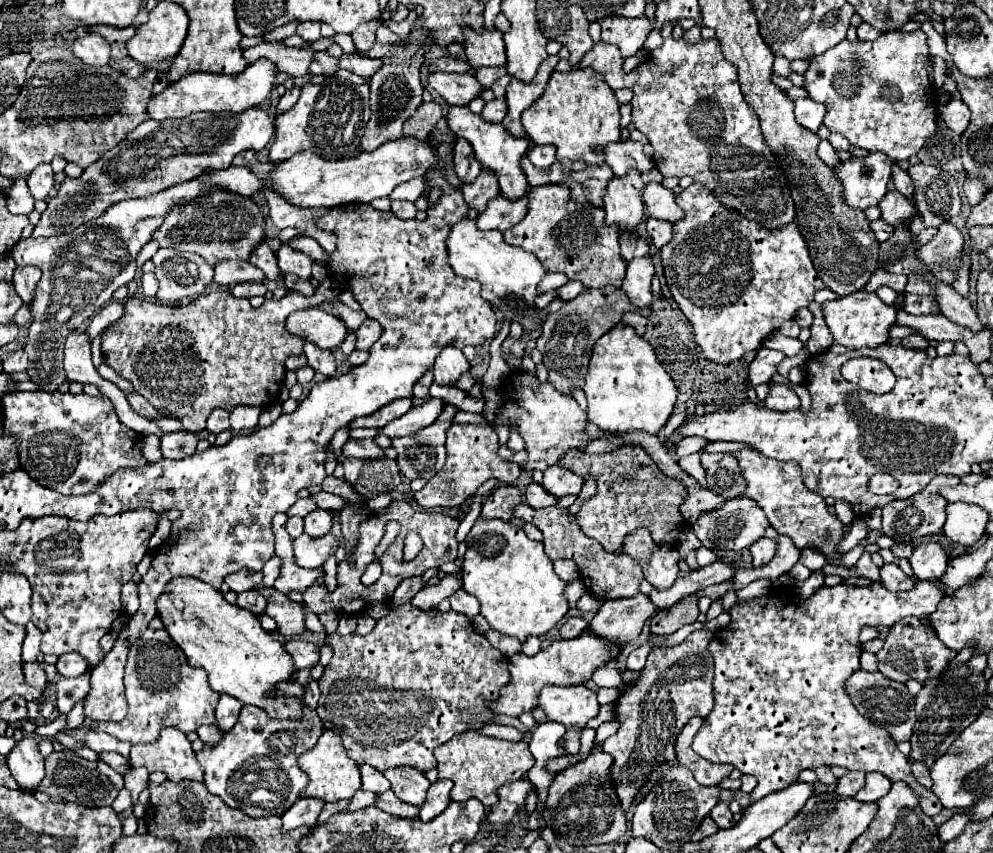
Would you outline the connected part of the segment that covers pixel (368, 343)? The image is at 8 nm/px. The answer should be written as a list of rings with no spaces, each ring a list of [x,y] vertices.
[[[366,319],[366,321],[358,327],[356,333],[358,333],[356,349],[368,351],[368,349],[378,341],[378,337],[382,335],[382,327],[380,327],[380,323],[374,321],[374,319]]]

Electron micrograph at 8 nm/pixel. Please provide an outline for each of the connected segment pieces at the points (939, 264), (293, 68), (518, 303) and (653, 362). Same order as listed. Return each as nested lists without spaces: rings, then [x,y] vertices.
[[[948,221],[938,227],[938,233],[918,249],[918,257],[926,263],[932,275],[952,285],[956,277],[956,267],[960,263],[964,239],[962,233]]]
[[[260,43],[244,51],[244,59],[248,65],[252,65],[258,59],[270,59],[278,73],[286,73],[292,77],[308,75],[308,67],[312,63],[314,51],[310,49],[290,49],[282,43]]]
[[[464,217],[452,227],[446,239],[446,247],[448,247],[448,263],[454,269],[454,273],[466,279],[480,281],[482,297],[494,303],[504,317],[508,317],[510,321],[520,321],[524,331],[530,331],[544,321],[546,315],[538,315],[540,311],[536,309],[534,299],[538,295],[536,287],[540,279],[546,275],[546,269],[534,257],[534,253],[508,245],[502,233],[488,235],[486,231],[480,231],[476,227],[476,221],[468,217]]]
[[[618,323],[596,341],[582,389],[588,397],[588,421],[612,433],[646,431],[656,435],[672,415],[678,395],[650,343],[626,323]]]

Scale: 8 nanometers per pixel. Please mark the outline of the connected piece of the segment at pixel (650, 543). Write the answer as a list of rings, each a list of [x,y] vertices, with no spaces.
[[[638,529],[626,537],[624,551],[632,559],[636,559],[642,569],[644,577],[656,589],[668,589],[676,575],[678,575],[678,551],[674,545],[658,545],[650,537],[648,529]]]

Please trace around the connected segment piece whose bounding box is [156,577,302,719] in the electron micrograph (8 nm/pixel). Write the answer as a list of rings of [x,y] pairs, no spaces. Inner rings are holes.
[[[174,577],[168,581],[166,589],[158,597],[156,603],[158,617],[164,623],[164,629],[174,639],[174,643],[184,651],[188,665],[200,667],[208,675],[208,685],[216,693],[226,693],[242,701],[244,705],[256,705],[262,707],[272,719],[298,719],[302,715],[302,705],[294,697],[280,697],[280,699],[266,699],[264,693],[274,691],[274,685],[278,681],[288,681],[290,675],[296,671],[292,665],[290,655],[284,651],[282,643],[272,639],[268,631],[262,629],[258,617],[246,609],[240,609],[232,603],[228,603],[218,589],[212,585],[206,585],[204,581],[198,581],[194,577]]]

